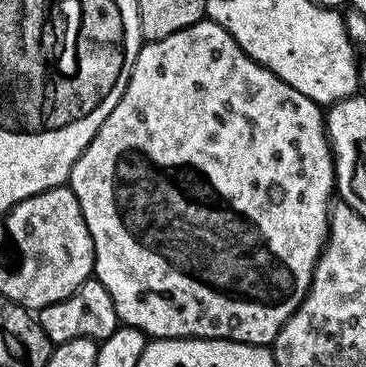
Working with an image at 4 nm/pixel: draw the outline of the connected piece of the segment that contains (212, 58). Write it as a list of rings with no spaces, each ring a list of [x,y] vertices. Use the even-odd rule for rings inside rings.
[[[205,17],[186,29],[178,29],[178,33],[170,33],[170,37],[162,37],[153,43],[145,42],[141,46],[118,105],[114,105],[114,109],[110,109],[106,121],[102,121],[102,125],[94,133],[94,137],[86,145],[86,149],[78,157],[76,164],[72,166],[70,186],[74,197],[78,197],[78,205],[82,209],[86,229],[90,229],[94,257],[96,258],[94,278],[102,281],[102,285],[106,285],[106,293],[110,293],[110,297],[114,297],[114,309],[123,326],[138,329],[152,339],[229,339],[239,343],[249,343],[255,347],[268,347],[278,337],[278,329],[282,329],[282,325],[296,312],[298,305],[302,305],[312,284],[316,263],[320,260],[321,253],[324,252],[324,245],[328,241],[330,208],[333,206],[334,192],[336,191],[336,164],[332,161],[332,146],[328,143],[326,115],[321,104],[310,101],[310,97],[306,97],[302,93],[298,93],[298,89],[286,85],[286,81],[282,81],[282,77],[278,77],[270,69],[266,69],[261,63],[251,59],[240,48],[238,41],[234,41],[234,37],[230,37],[230,33],[226,33],[226,29],[222,29],[222,25]]]

